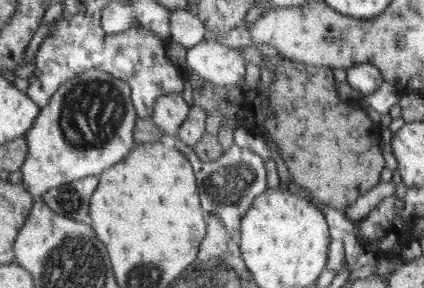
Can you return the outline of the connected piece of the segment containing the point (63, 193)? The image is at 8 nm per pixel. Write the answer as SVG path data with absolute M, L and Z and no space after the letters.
M91 176L71 181L71 183L49 189L43 196L43 200L59 216L77 221L88 221L90 220L92 197L99 185L99 180L99 176Z

